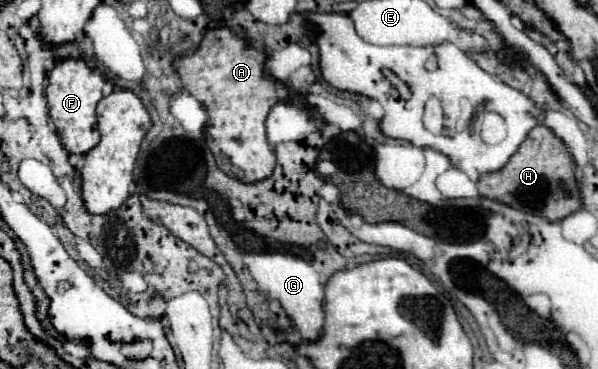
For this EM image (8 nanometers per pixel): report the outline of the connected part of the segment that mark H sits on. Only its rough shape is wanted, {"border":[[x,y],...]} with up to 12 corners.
{"border":[[540,124],[480,196],[562,220],[582,206],[576,164]]}

